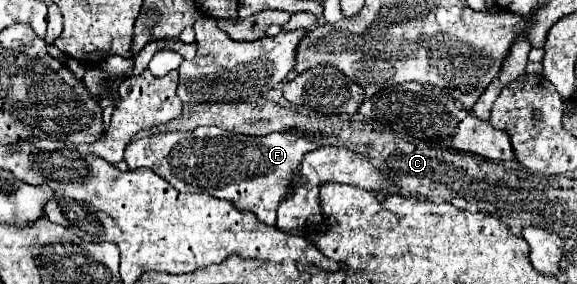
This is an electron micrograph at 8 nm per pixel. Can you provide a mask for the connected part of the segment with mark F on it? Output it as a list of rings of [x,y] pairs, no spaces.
[[[198,127],[194,131],[174,131],[174,133],[156,133],[138,139],[126,147],[124,161],[130,169],[148,167],[162,179],[166,179],[176,191],[182,193],[208,193],[218,199],[232,201],[240,211],[252,211],[266,225],[274,225],[278,205],[292,193],[294,179],[300,179],[300,165],[304,155],[320,149],[322,143],[310,141],[296,133],[268,133],[262,137],[238,135],[220,127]]]

